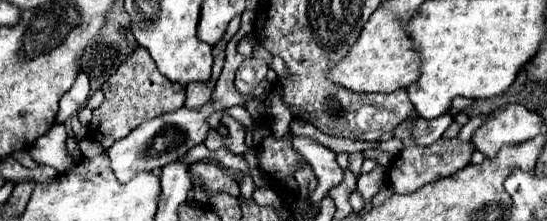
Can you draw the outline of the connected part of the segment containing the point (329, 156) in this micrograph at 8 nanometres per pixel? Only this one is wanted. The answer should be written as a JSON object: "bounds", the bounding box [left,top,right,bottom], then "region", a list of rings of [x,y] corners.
{"bounds":[293,136,345,204],"region":[[[299,136],[293,138],[293,148],[297,152],[301,152],[301,156],[309,162],[309,166],[313,168],[313,172],[317,176],[317,188],[309,200],[311,200],[311,204],[319,204],[323,200],[323,196],[331,188],[339,186],[345,178],[341,166],[335,160],[335,152],[321,146],[319,142],[313,142],[309,138],[299,138]]]}

